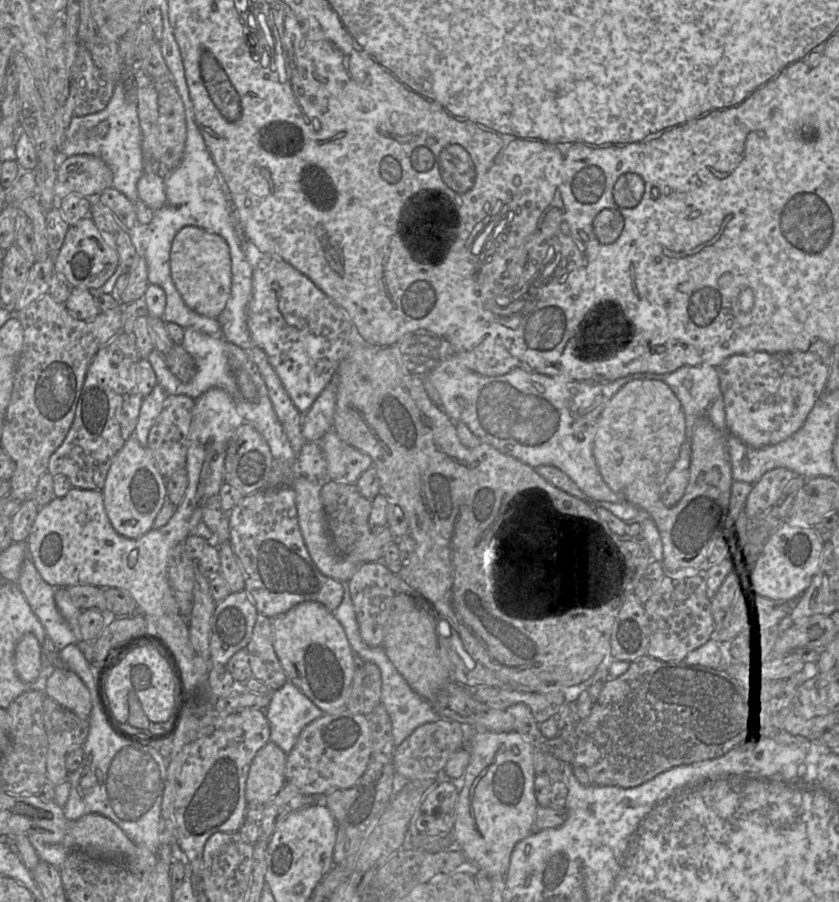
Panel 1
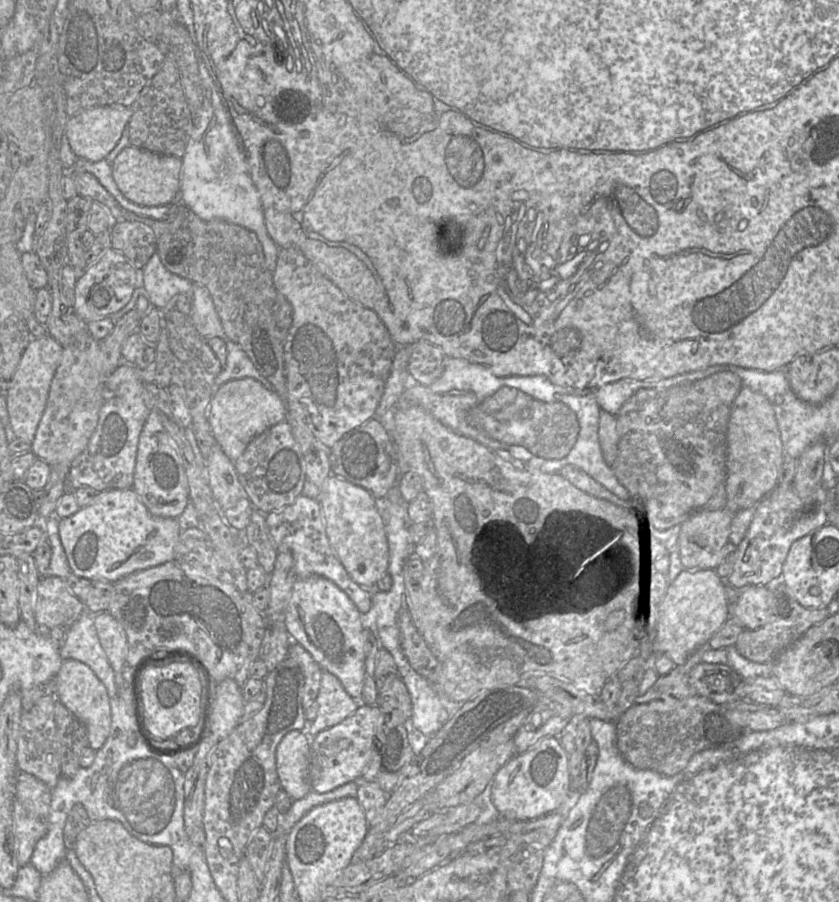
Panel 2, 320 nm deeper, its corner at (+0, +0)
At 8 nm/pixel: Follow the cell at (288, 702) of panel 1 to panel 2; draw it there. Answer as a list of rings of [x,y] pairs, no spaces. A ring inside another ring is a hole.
[[[323,671],[318,696],[317,716],[312,721],[306,721],[301,730],[308,738],[311,745],[315,735],[322,730],[335,726],[353,715],[362,701],[355,701],[345,691],[339,679],[328,671]]]

